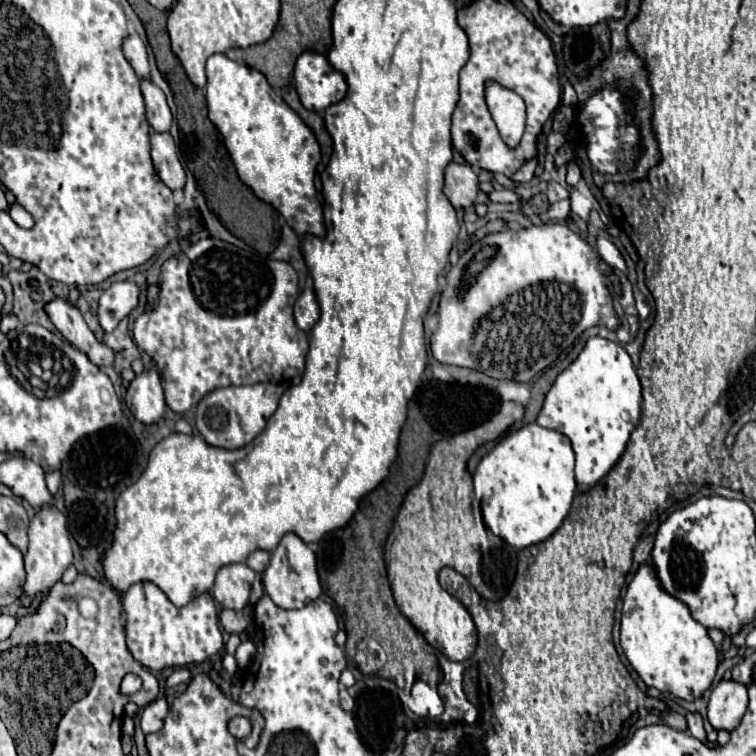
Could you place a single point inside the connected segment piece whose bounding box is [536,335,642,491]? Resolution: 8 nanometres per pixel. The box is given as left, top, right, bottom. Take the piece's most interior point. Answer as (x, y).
(595, 401)

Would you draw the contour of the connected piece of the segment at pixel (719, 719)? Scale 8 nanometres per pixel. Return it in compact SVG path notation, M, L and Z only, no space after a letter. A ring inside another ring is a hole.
M722 679L718 685L714 685L708 701L708 719L714 729L732 731L740 723L746 709L748 695L744 685L732 679Z

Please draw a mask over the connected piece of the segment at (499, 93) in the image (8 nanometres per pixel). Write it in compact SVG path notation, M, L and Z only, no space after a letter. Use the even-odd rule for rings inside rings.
M498 83L486 85L486 103L498 125L500 137L516 147L526 126L526 105L514 91L500 87Z

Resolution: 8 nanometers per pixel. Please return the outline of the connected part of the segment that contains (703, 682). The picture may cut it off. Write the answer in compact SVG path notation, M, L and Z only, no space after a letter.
M642 565L628 585L624 607L620 645L630 665L648 687L672 693L684 701L696 701L710 689L718 669L718 649L708 637L706 627L692 619L688 607L660 589L656 573L650 565Z

